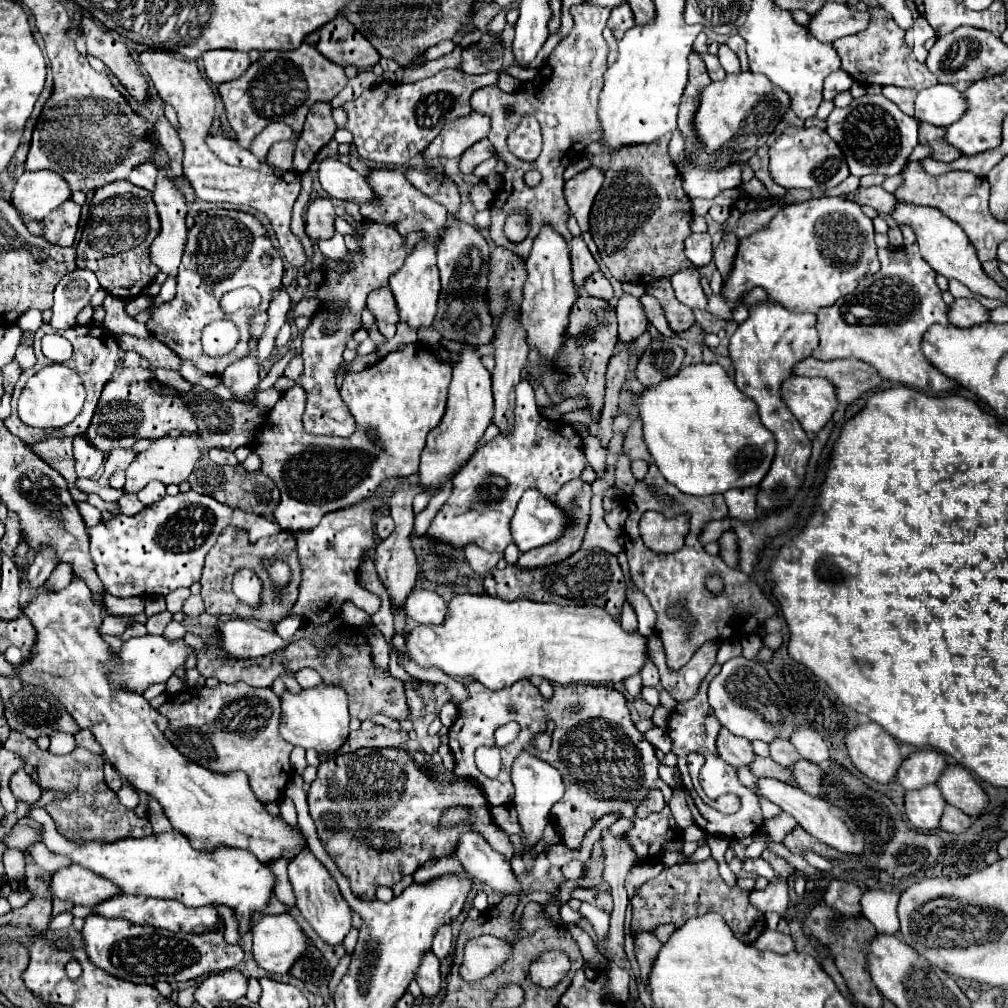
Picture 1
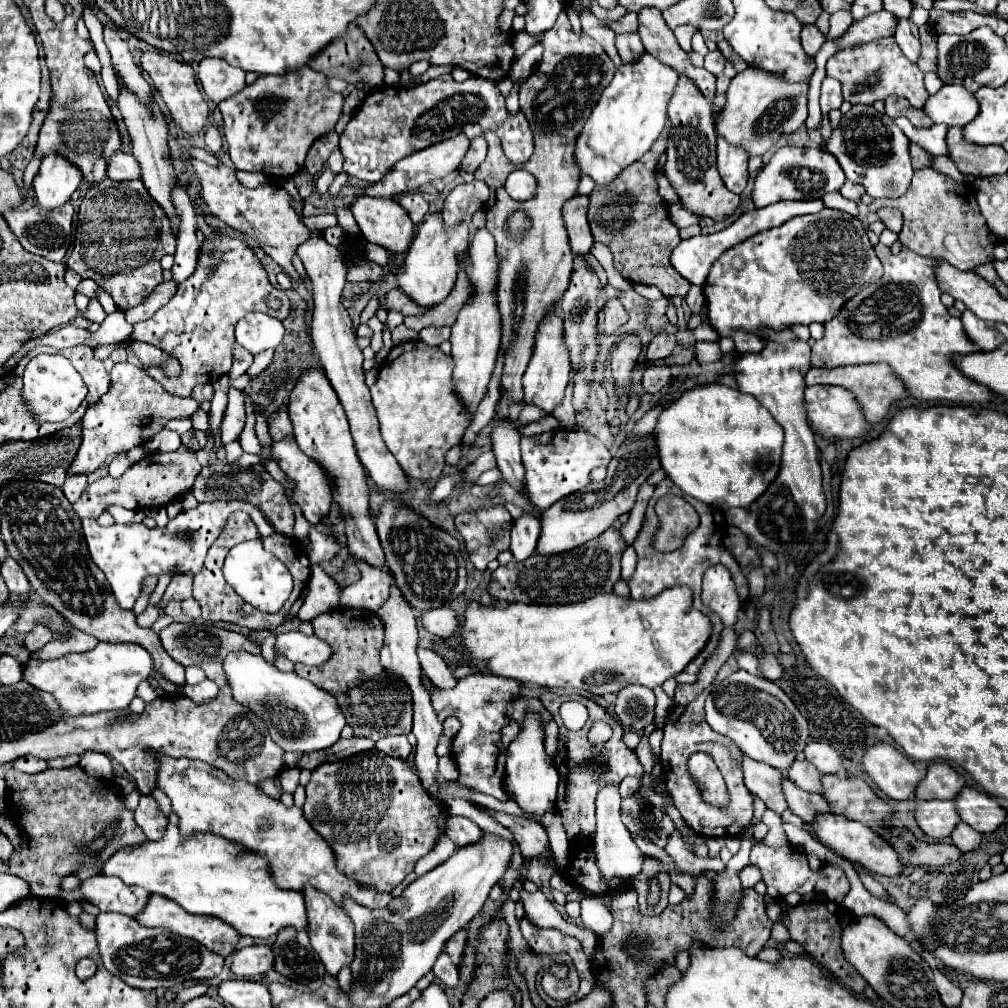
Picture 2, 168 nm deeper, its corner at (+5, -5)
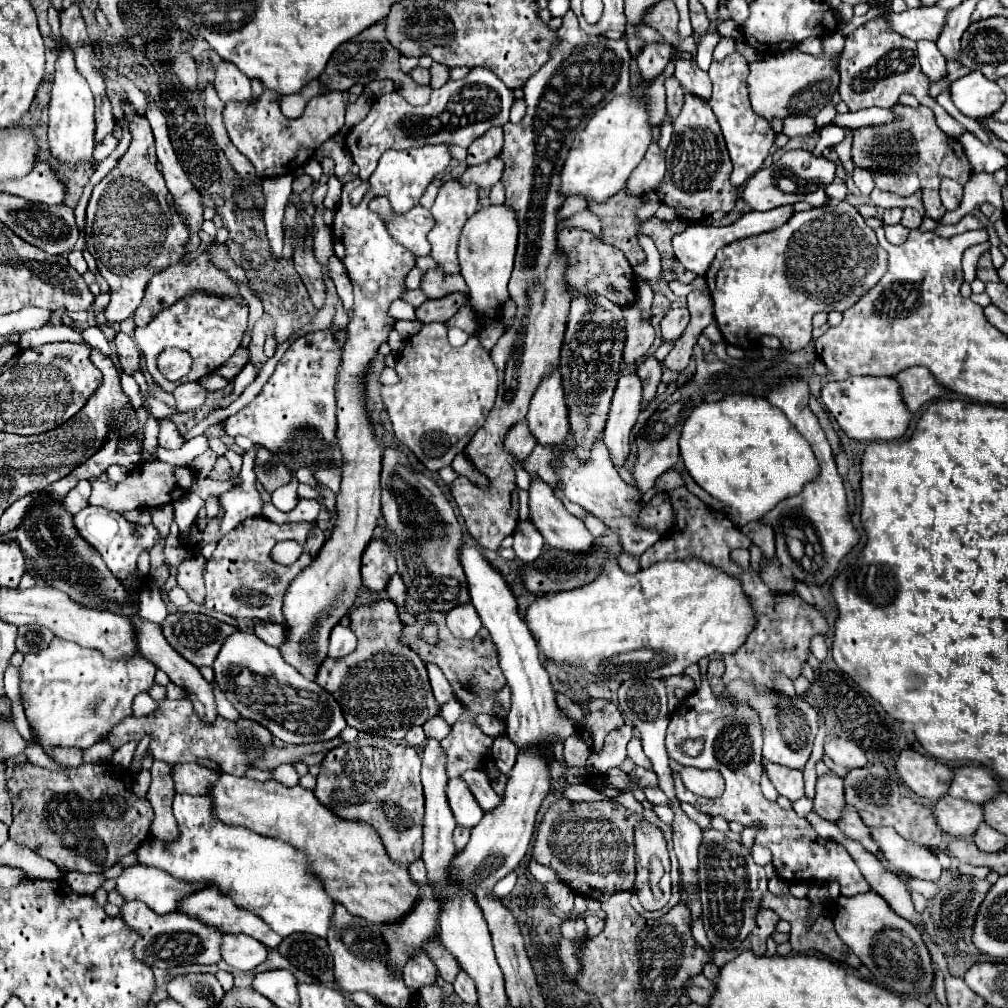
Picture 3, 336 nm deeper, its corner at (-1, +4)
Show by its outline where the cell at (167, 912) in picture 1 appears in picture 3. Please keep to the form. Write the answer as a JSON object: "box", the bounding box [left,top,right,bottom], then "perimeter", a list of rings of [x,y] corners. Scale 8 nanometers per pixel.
{"box":[178,889,282,947],"perimeter":[[[202,889],[202,891],[196,891],[196,893],[190,893],[186,897],[182,897],[178,901],[178,911],[192,917],[192,919],[198,919],[214,929],[218,929],[222,935],[248,935],[248,937],[254,937],[258,939],[260,943],[264,943],[266,947],[278,947],[282,937],[278,937],[260,917],[254,917],[252,913],[246,913],[244,909],[238,909],[232,901],[228,901],[228,897],[222,897],[216,889]]]}

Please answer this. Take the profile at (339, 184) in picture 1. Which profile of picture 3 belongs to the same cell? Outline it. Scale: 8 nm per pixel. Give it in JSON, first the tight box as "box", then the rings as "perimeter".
{"box":[370,197,434,255],"perimeter":[[[374,197],[370,201],[370,211],[378,213],[386,221],[388,233],[396,243],[412,251],[414,255],[428,255],[430,243],[426,241],[426,233],[434,227],[434,219],[430,211],[414,205],[410,211],[398,215],[386,197]]]}

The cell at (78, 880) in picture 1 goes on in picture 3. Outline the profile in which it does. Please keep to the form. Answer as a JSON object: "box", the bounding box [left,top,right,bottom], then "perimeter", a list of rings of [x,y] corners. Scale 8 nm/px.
{"box":[116,865,202,913],"perimeter":[[[142,865],[126,867],[120,877],[116,877],[116,891],[124,897],[124,901],[138,899],[156,913],[174,911],[176,901],[198,889],[202,889],[202,885],[190,885],[162,873],[160,869],[146,869]]]}

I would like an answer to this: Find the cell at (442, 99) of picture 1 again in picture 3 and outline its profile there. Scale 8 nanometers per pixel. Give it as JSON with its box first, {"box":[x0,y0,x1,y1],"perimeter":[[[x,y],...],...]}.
{"box":[346,67,514,179],"perimeter":[[[474,67],[464,79],[448,79],[440,89],[432,89],[430,101],[422,107],[410,105],[398,91],[378,95],[366,115],[346,137],[346,147],[360,169],[360,179],[368,179],[380,155],[386,149],[410,149],[434,143],[456,143],[470,147],[470,143],[486,133],[490,127],[508,123],[508,111],[514,101],[512,91],[490,69]]]}

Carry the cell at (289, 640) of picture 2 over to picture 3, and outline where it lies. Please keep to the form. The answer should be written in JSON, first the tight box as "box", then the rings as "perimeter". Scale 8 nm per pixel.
{"box":[328,625,356,657],"perimeter":[[[336,625],[330,633],[330,645],[328,645],[328,657],[344,657],[348,653],[352,653],[356,649],[356,635],[344,627],[344,625]]]}

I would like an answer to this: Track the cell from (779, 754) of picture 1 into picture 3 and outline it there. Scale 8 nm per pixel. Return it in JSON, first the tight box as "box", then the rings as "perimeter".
{"box":[814,771,846,821],"perimeter":[[[830,771],[828,775],[818,777],[818,781],[816,781],[816,797],[814,797],[814,811],[822,819],[836,821],[840,817],[842,805],[846,805],[842,777],[838,777],[834,771]]]}

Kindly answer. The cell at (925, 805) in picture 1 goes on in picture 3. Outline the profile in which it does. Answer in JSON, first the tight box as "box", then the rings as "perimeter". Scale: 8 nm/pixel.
{"box":[934,797,984,837],"perimeter":[[[954,797],[938,799],[934,817],[940,829],[952,837],[972,837],[974,829],[978,829],[978,825],[984,821],[980,805]]]}

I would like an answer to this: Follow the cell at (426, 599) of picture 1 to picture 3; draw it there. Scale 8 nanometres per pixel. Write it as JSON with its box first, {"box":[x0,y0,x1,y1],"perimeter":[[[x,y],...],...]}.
{"box":[446,603,482,639],"perimeter":[[[466,603],[466,605],[454,607],[446,613],[446,625],[448,625],[448,629],[452,631],[454,637],[470,639],[480,631],[482,621],[480,621],[474,605]]]}

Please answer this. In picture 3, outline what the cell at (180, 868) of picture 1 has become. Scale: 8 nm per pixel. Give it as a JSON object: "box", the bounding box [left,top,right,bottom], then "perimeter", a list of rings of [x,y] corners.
{"box":[134,795,334,937],"perimeter":[[[176,795],[174,817],[180,829],[178,839],[160,841],[152,837],[140,843],[134,851],[138,865],[162,869],[186,883],[216,887],[240,909],[254,913],[282,937],[288,937],[290,933],[326,937],[334,901],[326,895],[322,883],[308,873],[304,853],[284,841],[252,833],[246,827],[226,825],[210,817],[210,801],[206,801],[206,797]]]}

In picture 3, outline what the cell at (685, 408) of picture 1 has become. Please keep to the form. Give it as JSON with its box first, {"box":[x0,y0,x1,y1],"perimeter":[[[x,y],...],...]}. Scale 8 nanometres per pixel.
{"box":[680,393,818,527],"perimeter":[[[734,393],[726,395],[720,401],[704,401],[698,407],[694,407],[682,427],[680,455],[690,477],[712,497],[730,505],[732,516],[728,518],[738,527],[760,519],[778,501],[792,497],[794,493],[800,493],[802,485],[818,475],[818,463],[808,441],[796,433],[794,425],[778,407],[754,395]]]}

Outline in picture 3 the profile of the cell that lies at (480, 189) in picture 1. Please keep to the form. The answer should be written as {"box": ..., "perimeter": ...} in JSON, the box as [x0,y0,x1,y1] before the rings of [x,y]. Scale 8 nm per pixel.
{"box":[458,157,504,189],"perimeter":[[[494,157],[490,163],[482,163],[482,165],[476,165],[476,167],[468,167],[458,181],[464,187],[466,185],[476,185],[480,189],[490,189],[490,187],[494,187],[500,181],[502,171],[504,171],[502,161],[498,161],[498,157]]]}

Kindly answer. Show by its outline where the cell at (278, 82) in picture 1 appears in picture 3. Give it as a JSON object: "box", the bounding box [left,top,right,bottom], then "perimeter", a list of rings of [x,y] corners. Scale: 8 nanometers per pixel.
{"box":[224,89,348,179],"perimeter":[[[264,89],[256,101],[230,101],[224,109],[224,125],[232,143],[250,159],[260,179],[296,173],[294,169],[302,169],[314,157],[316,149],[344,125],[344,109],[348,103],[346,91],[330,91],[310,99],[298,119],[288,119],[280,111],[280,97],[282,95],[274,89]]]}

